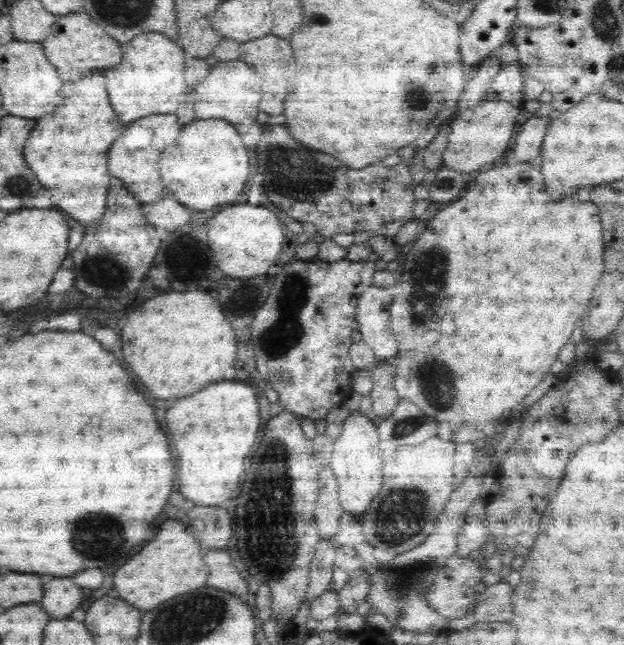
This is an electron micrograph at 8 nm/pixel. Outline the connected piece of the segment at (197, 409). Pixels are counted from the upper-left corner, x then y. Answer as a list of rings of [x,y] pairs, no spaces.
[[[224,380],[178,400],[168,410],[166,424],[180,458],[180,492],[196,505],[218,504],[238,490],[242,470],[246,470],[246,456],[260,432],[256,400],[250,386]]]

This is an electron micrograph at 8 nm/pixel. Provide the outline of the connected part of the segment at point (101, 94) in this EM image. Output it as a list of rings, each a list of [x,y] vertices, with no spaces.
[[[92,74],[76,82],[66,82],[62,90],[66,96],[64,96],[64,104],[58,108],[60,112],[56,110],[54,114],[46,114],[38,120],[38,126],[32,130],[26,142],[24,156],[26,156],[28,166],[36,172],[38,180],[46,188],[50,188],[54,204],[58,208],[62,208],[64,212],[68,212],[72,218],[80,222],[94,222],[102,218],[106,210],[106,194],[110,186],[110,172],[106,166],[106,156],[108,156],[110,146],[118,138],[118,134],[124,130],[124,124],[118,120],[118,116],[114,116],[114,110],[110,108],[110,102],[106,96],[106,80],[102,74]]]

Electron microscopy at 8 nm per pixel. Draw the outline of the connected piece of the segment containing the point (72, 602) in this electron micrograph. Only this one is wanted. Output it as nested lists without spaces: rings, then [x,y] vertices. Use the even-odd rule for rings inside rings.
[[[54,578],[44,584],[42,608],[50,618],[66,618],[80,608],[82,594],[82,588],[78,588],[72,578]]]

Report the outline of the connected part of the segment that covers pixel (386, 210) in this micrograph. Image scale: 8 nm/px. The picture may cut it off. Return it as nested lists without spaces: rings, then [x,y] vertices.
[[[282,126],[264,128],[256,144],[257,164],[264,177],[266,196],[277,212],[286,212],[301,223],[312,222],[326,239],[335,234],[370,230],[379,236],[394,238],[414,215],[413,172],[407,164],[384,167],[380,162],[362,169],[350,169],[328,154],[314,152],[298,144]]]

